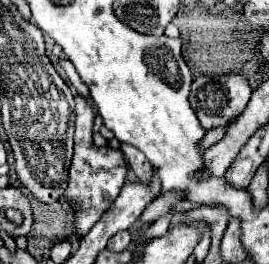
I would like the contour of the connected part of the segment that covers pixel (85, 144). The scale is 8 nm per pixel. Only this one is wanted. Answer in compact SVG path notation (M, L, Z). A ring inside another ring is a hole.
M75 94L74 102L77 104L77 122L75 122L75 154L69 170L69 186L65 190L65 200L73 210L75 216L75 232L83 238L93 224L103 216L103 212L111 206L117 198L121 186L127 178L127 162L123 152L115 148L97 148L91 138L93 128L93 110L91 102L81 94Z

